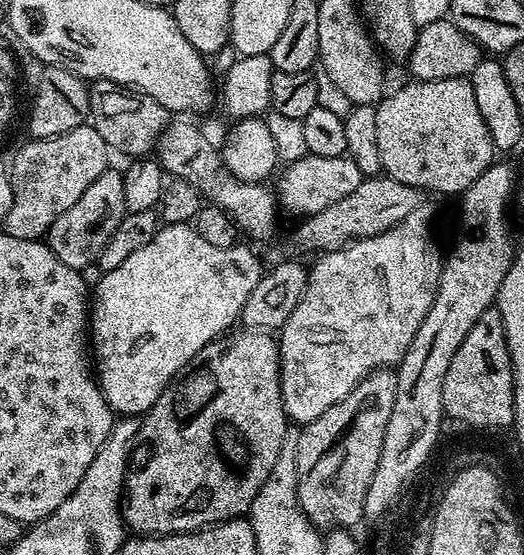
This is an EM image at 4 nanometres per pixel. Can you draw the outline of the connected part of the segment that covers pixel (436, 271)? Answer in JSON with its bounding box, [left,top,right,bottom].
[278,203,444,427]

